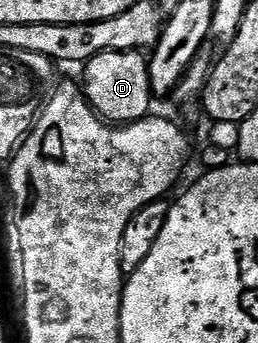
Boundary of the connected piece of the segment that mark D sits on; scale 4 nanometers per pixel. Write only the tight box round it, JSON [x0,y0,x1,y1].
[84,51,151,125]

